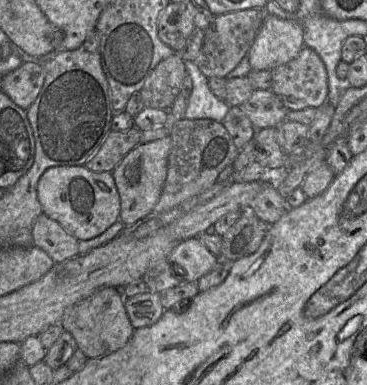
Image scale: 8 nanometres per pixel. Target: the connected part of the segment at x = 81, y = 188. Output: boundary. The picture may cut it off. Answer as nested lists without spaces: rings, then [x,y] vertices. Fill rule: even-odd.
[[[54,166],[48,168],[40,177],[37,185],[37,197],[42,212],[56,220],[69,234],[77,240],[90,240],[101,235],[115,222],[120,220],[120,196],[111,172],[94,172],[79,166]]]

